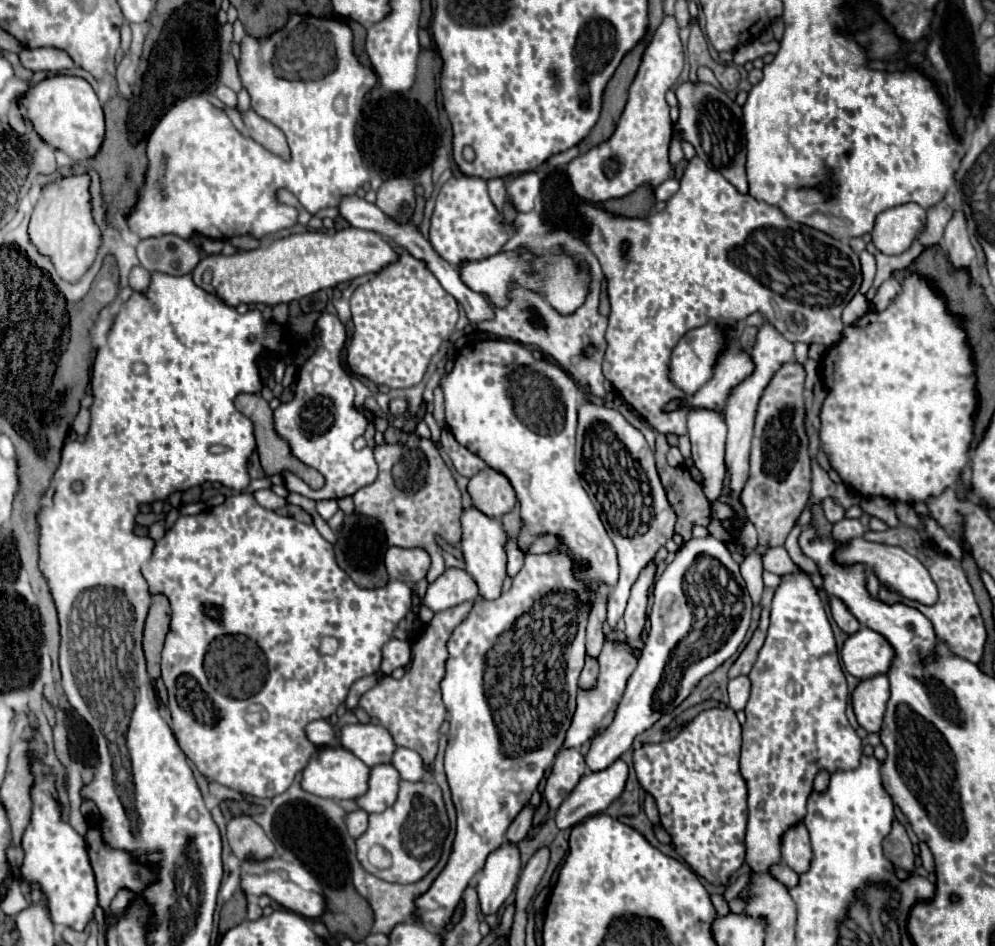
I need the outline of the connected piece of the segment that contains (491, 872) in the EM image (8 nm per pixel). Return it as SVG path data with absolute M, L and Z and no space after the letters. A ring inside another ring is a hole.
M505 840L499 850L487 856L483 870L477 874L477 894L483 914L495 914L513 892L521 872L519 846Z

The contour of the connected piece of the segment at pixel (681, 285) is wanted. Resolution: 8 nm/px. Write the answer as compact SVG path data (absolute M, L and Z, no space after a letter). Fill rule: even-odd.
M693 158L689 160L683 178L681 178L681 188L675 196L671 196L667 200L665 210L651 214L647 218L625 218L625 216L617 216L611 214L595 204L589 202L581 202L577 204L577 214L581 216L581 220L587 224L587 246L593 250L593 254L599 258L603 274L607 278L609 284L609 300L611 300L611 314L609 314L609 328L605 334L607 340L607 350L605 350L605 360L603 360L603 374L605 378L623 394L623 398L657 430L663 434L677 434L683 436L687 434L687 426L685 426L685 402L687 402L687 394L683 390L679 390L671 378L669 378L669 360L671 360L671 352L677 346L677 342L681 340L681 336L697 326L707 324L709 320L745 320L749 314L753 314L755 310L759 310L789 342L805 342L805 344L823 344L823 346L833 346L839 338L841 338L841 330L843 330L843 322L841 322L841 312L845 308L845 304L855 296L855 292L859 292L861 286L861 266L859 266L859 256L851 250L849 244L845 244L843 240L835 240L831 236L827 236L825 232L819 232L815 228L809 226L801 226L799 222L789 220L777 206L767 206L765 202L759 202L755 198L751 198L749 194L739 194L739 190L735 190L735 186L731 182L727 182L719 172L711 170L701 158ZM621 242L629 242L629 250L627 254L621 254ZM677 400L679 406L675 410L665 410L665 404Z

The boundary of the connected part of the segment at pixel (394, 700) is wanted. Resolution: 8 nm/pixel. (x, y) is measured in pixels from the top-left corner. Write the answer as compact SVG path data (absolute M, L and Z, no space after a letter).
M463 602L459 606L437 612L433 620L427 624L423 636L413 644L413 658L405 676L401 680L395 680L393 676L383 676L371 690L367 690L359 698L359 706L371 718L377 718L381 726L385 726L391 732L395 744L419 752L425 766L429 766L429 762L435 760L437 744L439 744L439 726L443 724L447 714L439 688L445 674L447 640L453 634L453 630L467 618L471 608L473 602Z

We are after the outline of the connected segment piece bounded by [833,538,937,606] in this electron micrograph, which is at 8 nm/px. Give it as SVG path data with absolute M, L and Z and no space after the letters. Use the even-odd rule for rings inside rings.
M851 538L849 542L841 544L835 550L833 558L841 566L863 564L865 570L873 572L879 578L881 586L889 588L891 592L897 592L897 594L905 596L907 600L913 600L913 602L919 602L919 604L925 604L925 606L933 606L937 602L937 586L931 580L927 568L915 556L907 554L899 546L885 546L885 544L877 544L877 542L867 542L863 538Z

